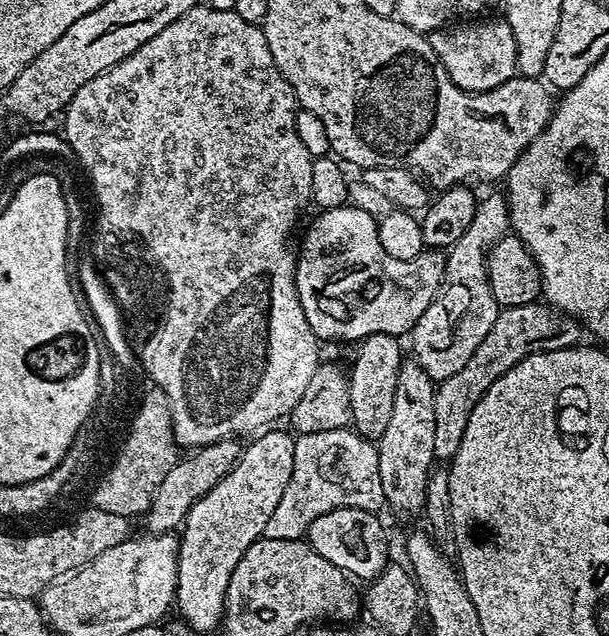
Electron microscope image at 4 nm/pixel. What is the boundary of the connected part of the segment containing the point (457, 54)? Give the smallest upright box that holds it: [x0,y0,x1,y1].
[428,17,518,91]

